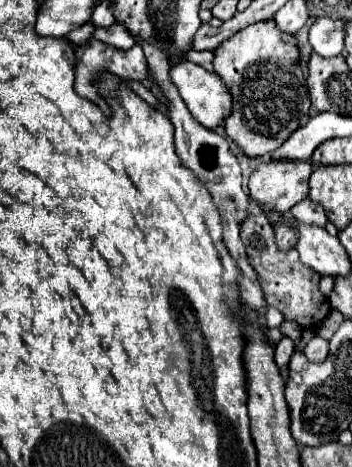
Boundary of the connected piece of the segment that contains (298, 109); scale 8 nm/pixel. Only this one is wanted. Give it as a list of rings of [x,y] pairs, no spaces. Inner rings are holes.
[[[272,18],[260,20],[256,24],[250,24],[230,38],[226,38],[216,50],[214,50],[214,72],[230,86],[232,98],[234,98],[234,112],[230,118],[226,118],[224,128],[226,134],[242,148],[242,152],[250,158],[268,156],[274,152],[290,134],[300,126],[302,116],[310,110],[310,96],[308,86],[304,80],[304,74],[300,70],[300,48],[294,34],[284,34],[278,30],[276,22]]]

